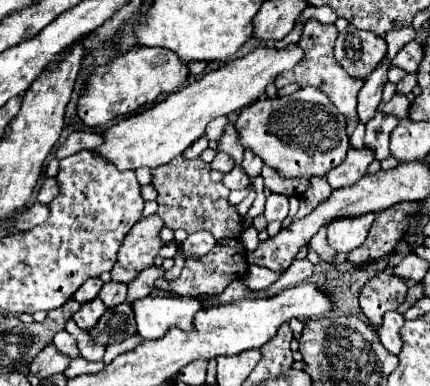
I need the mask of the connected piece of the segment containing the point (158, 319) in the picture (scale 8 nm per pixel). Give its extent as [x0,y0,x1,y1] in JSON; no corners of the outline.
[132,297,202,339]

